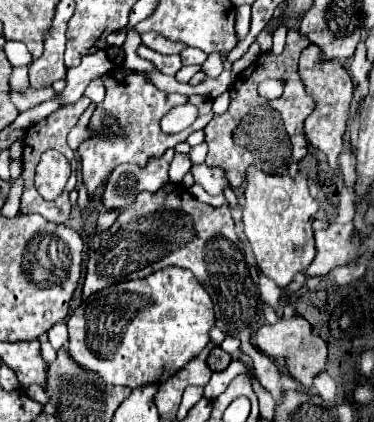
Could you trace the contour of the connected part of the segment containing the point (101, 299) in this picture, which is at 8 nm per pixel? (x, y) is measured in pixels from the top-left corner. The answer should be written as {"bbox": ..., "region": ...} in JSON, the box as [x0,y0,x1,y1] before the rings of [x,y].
{"bbox":[66,266,214,388],"region":[[[168,266],[144,280],[128,280],[96,292],[74,310],[66,326],[70,336],[68,352],[82,368],[94,370],[106,384],[138,388],[140,384],[156,384],[174,376],[188,360],[200,354],[208,344],[208,330],[214,326],[214,308],[208,292],[190,270]]]}

